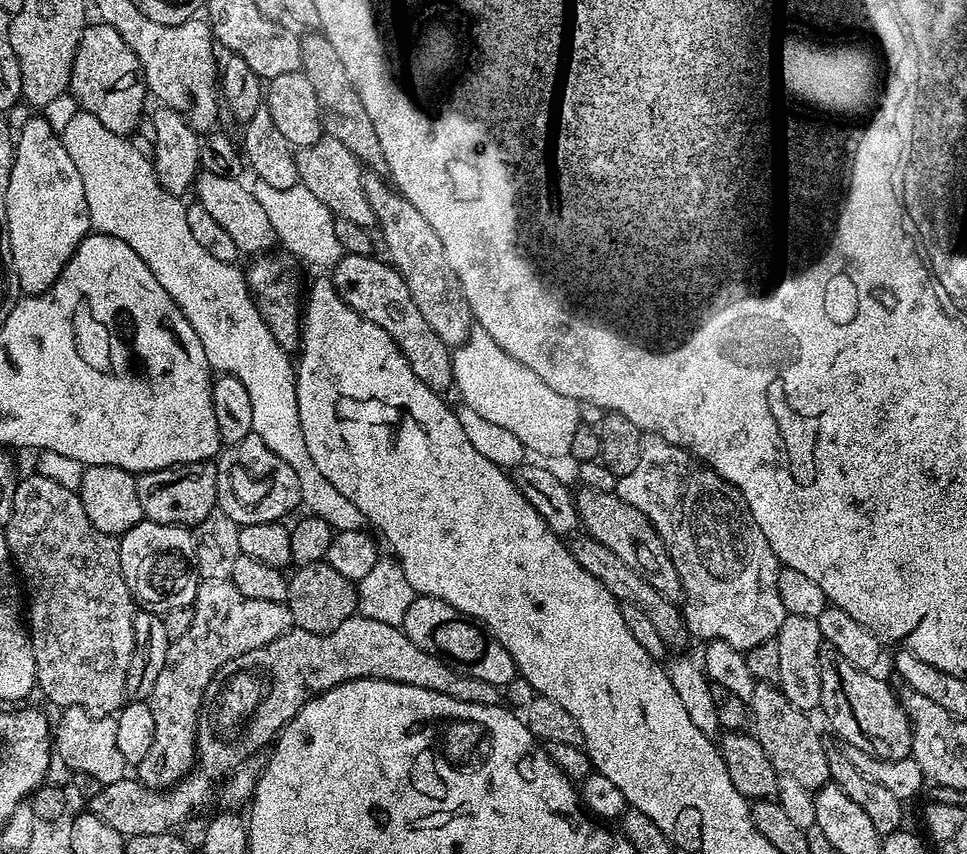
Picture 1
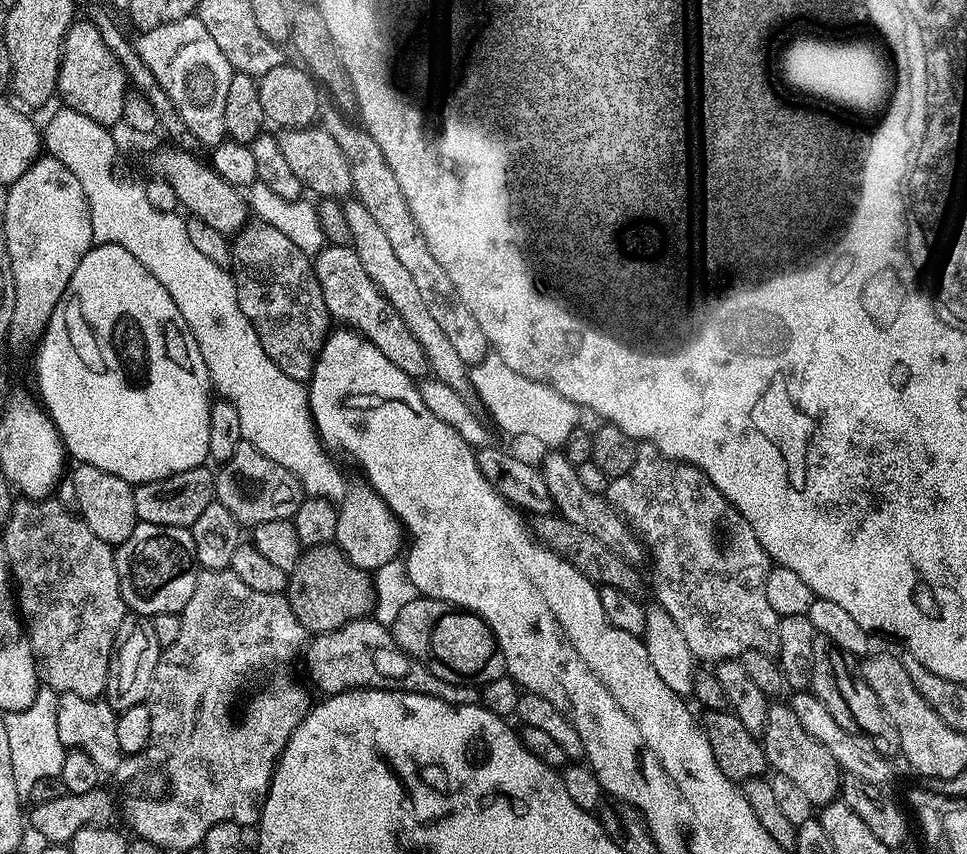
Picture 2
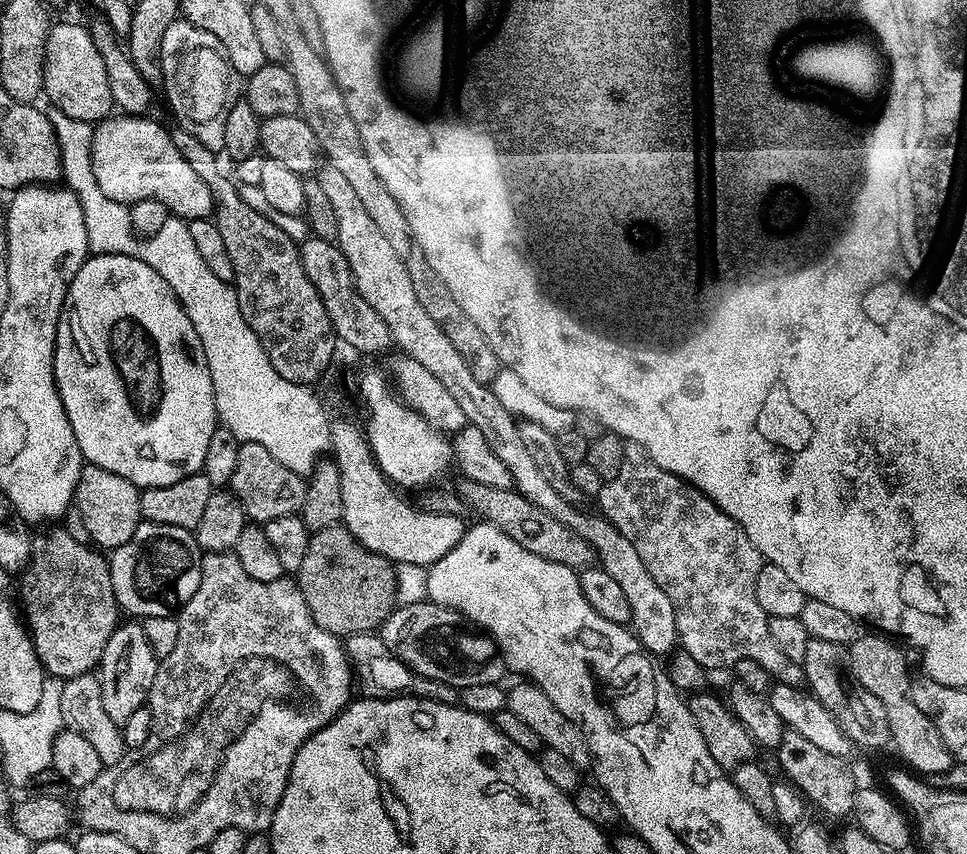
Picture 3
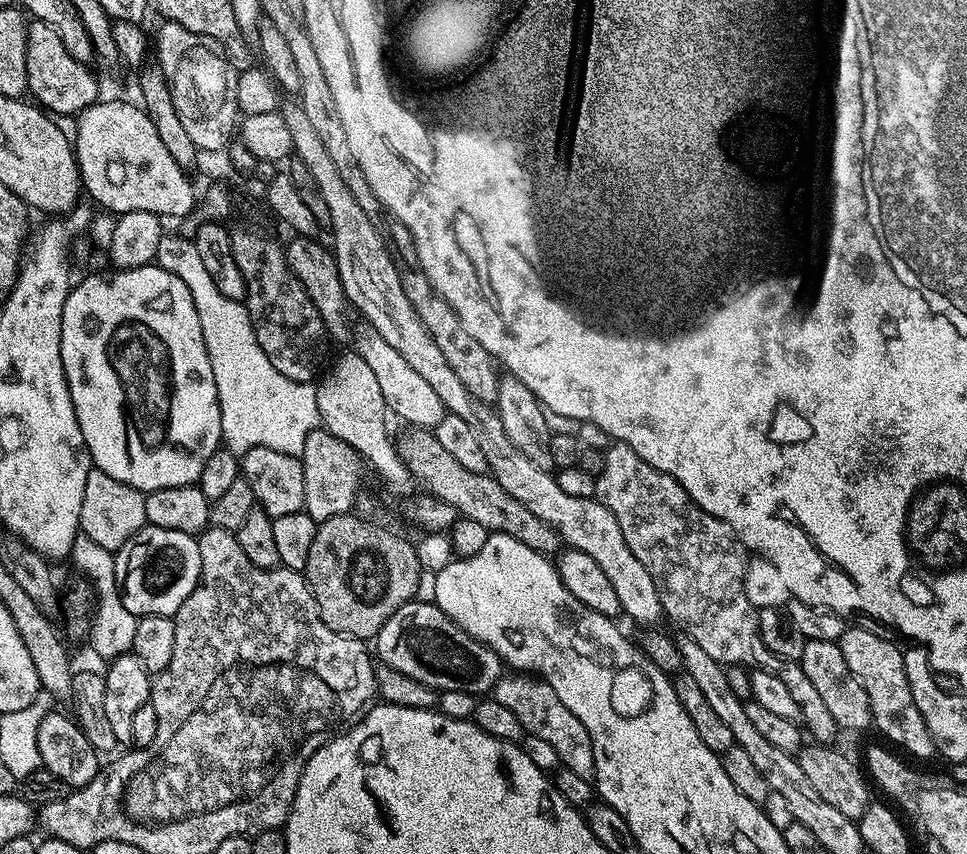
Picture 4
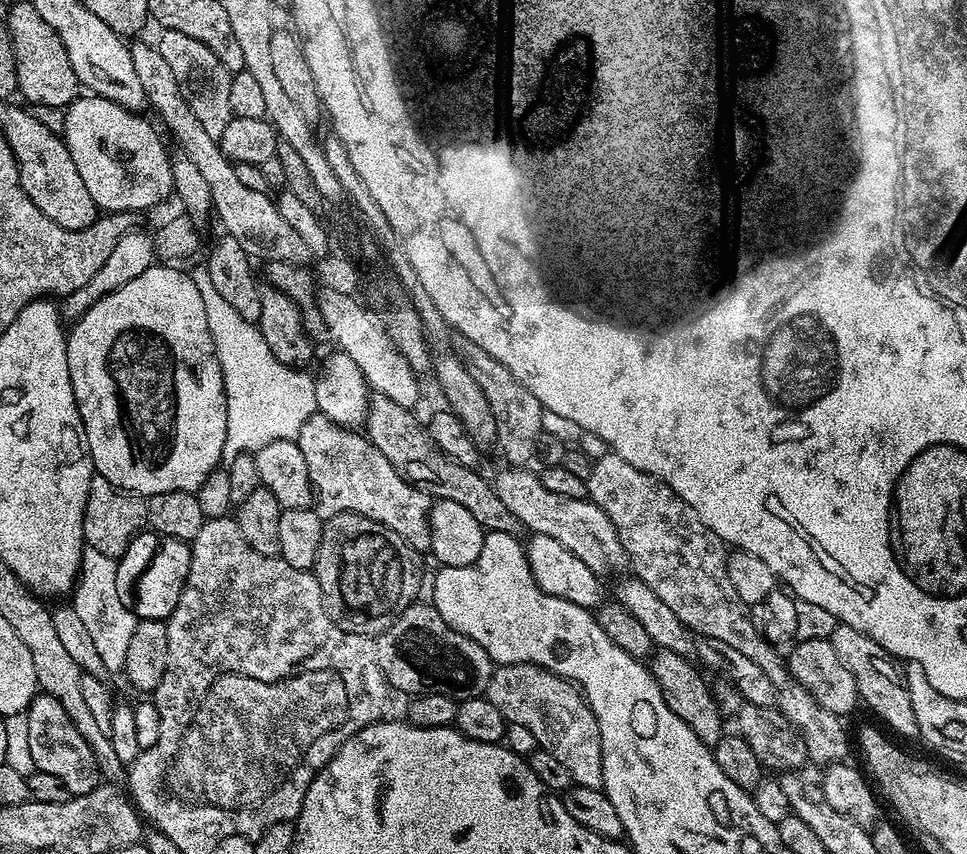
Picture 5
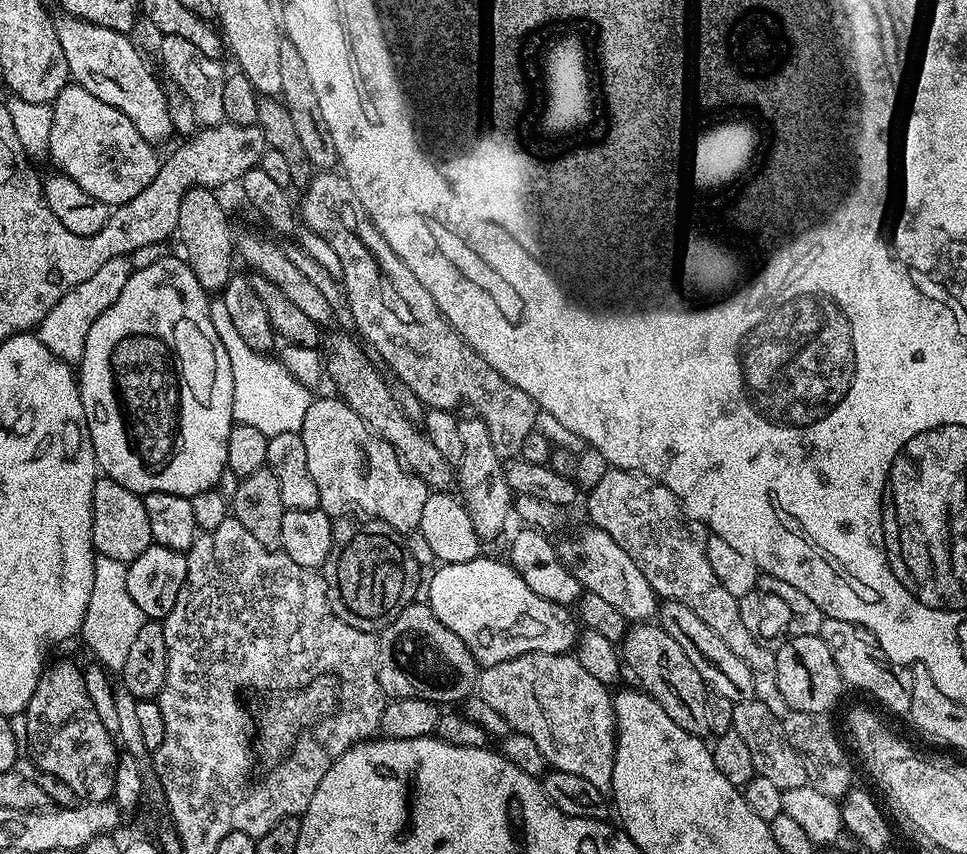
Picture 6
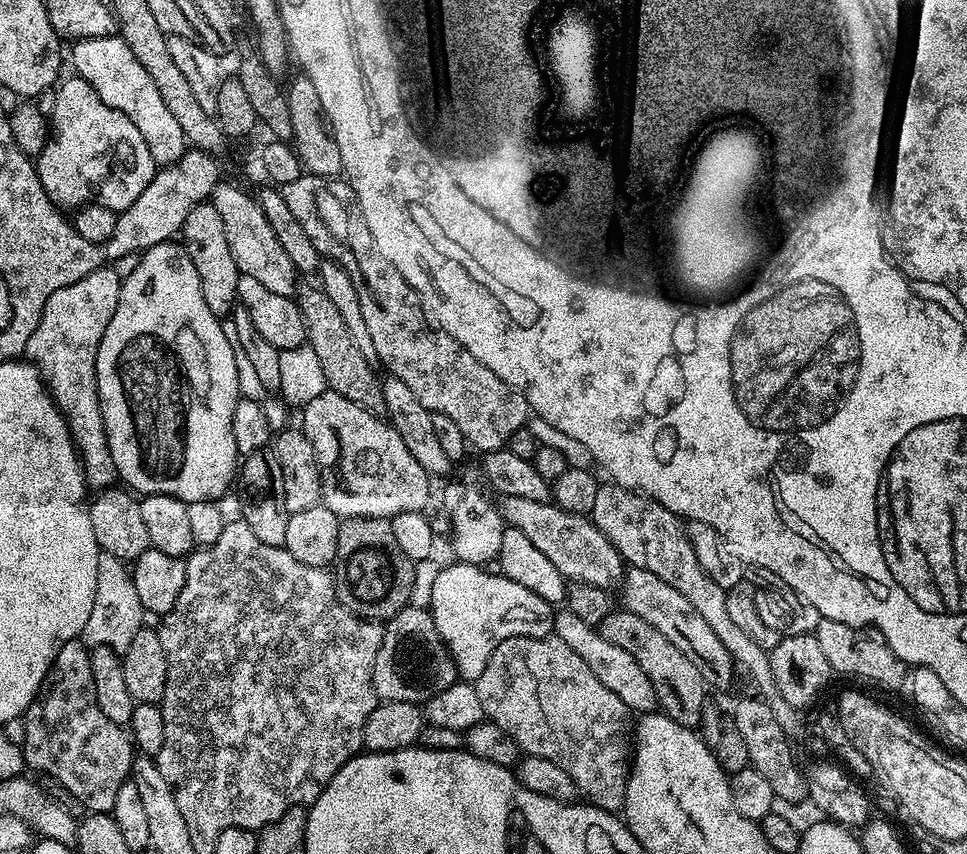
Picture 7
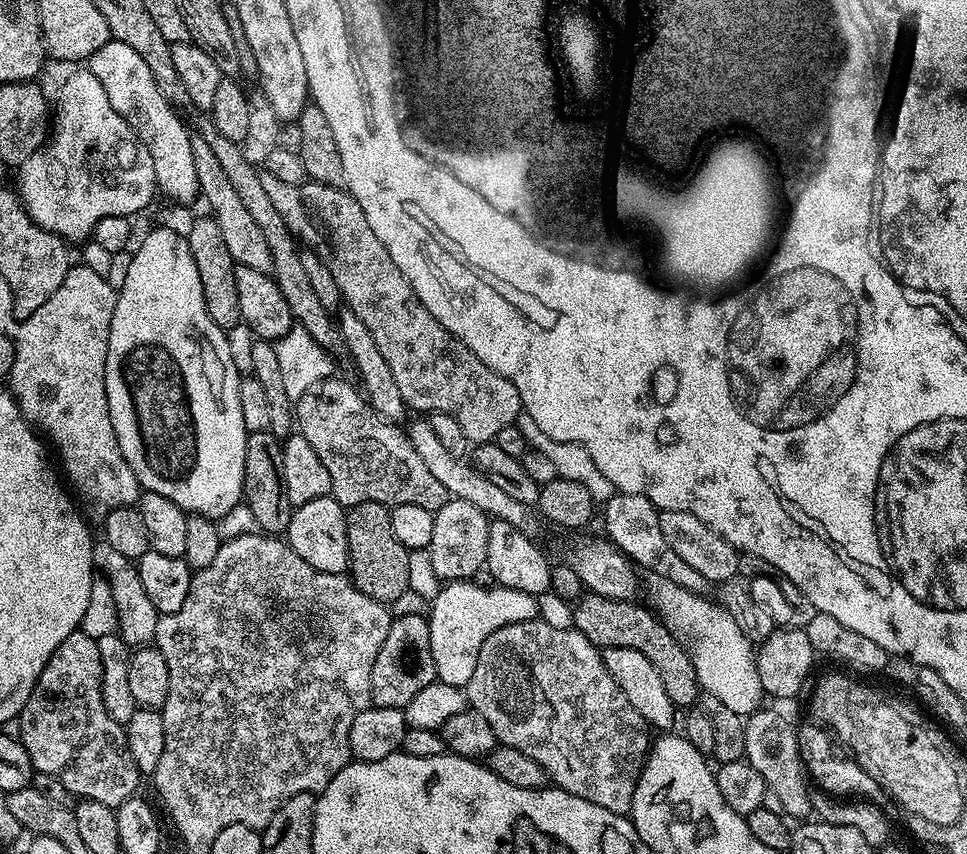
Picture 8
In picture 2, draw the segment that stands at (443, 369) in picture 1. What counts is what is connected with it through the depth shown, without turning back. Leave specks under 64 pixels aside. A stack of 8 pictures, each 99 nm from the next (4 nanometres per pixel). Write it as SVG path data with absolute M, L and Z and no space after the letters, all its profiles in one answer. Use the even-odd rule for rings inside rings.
M328 244L323 247L314 257L314 269L322 297L325 298L326 310L337 325L374 342L374 346L382 350L383 356L390 358L390 362L394 362L394 366L398 366L398 370L402 370L407 376L424 378L429 375L426 350L422 350L418 338L410 334L410 326L402 322L398 310L394 310L382 290L374 286L370 274L366 274L358 254L351 246Z

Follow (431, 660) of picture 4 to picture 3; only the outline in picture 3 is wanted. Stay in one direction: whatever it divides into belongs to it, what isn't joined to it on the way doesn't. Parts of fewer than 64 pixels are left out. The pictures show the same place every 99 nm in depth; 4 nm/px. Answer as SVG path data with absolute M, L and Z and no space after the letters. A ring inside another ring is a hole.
M431 602L401 604L393 608L384 621L382 639L393 656L412 669L415 675L446 682L457 690L478 686L478 682L498 684L505 679L504 655L495 640L487 632L473 627L454 608Z

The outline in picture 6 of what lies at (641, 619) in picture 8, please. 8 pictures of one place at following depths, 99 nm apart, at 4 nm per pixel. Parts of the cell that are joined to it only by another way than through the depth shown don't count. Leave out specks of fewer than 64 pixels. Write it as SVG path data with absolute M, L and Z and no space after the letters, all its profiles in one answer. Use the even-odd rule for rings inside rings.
M640 622L629 627L622 641L622 660L627 671L629 668L636 675L635 683L654 697L658 706L662 706L662 710L666 710L666 714L670 714L670 718L674 718L674 722L682 726L682 730L701 738L709 735L709 689L702 674L694 670L690 658L686 658L686 653L678 647L678 642L674 642L674 638L670 638L670 634L666 634L659 623Z

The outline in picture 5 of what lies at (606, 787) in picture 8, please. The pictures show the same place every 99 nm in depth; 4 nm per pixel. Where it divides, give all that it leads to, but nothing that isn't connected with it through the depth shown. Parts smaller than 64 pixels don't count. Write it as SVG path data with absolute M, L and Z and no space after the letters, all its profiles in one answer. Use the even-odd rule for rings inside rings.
M502 664L493 671L486 695L498 710L502 710L509 724L526 726L539 747L563 762L576 784L603 789L598 718L592 713L583 692L572 681L547 672L537 664Z

